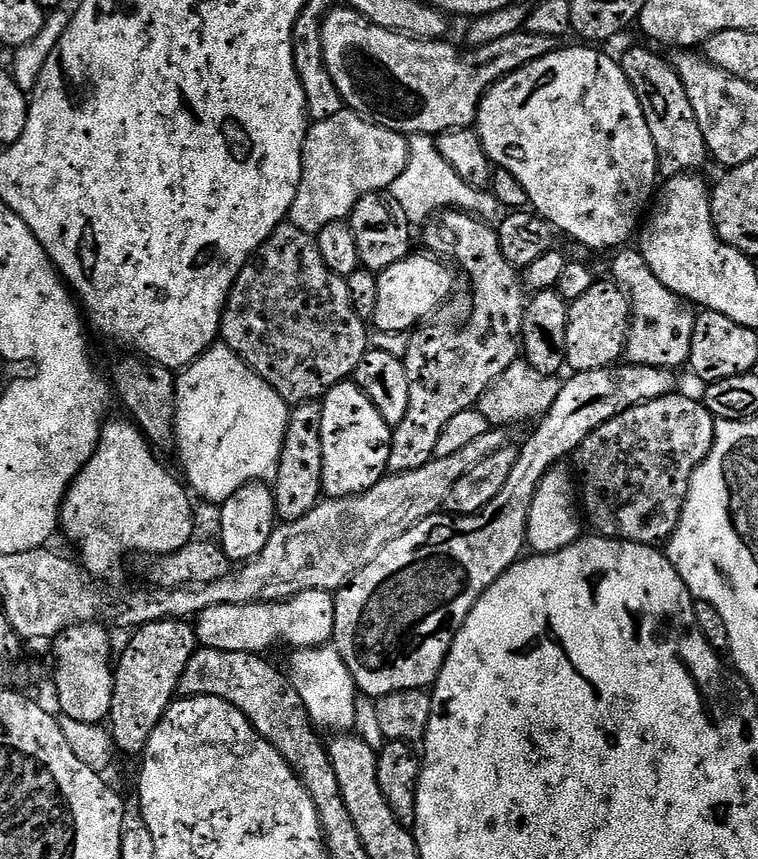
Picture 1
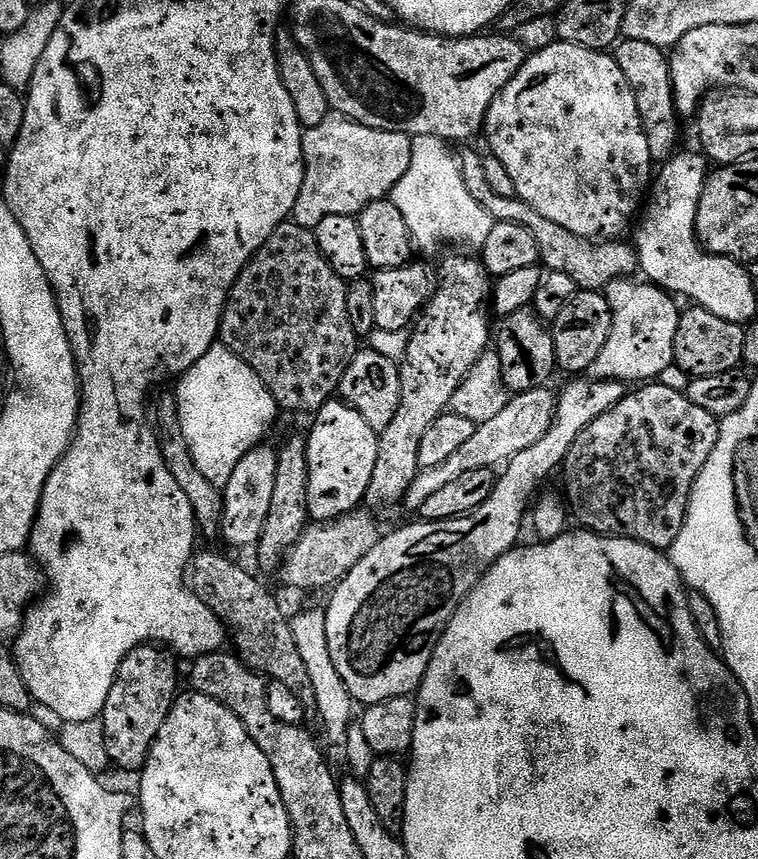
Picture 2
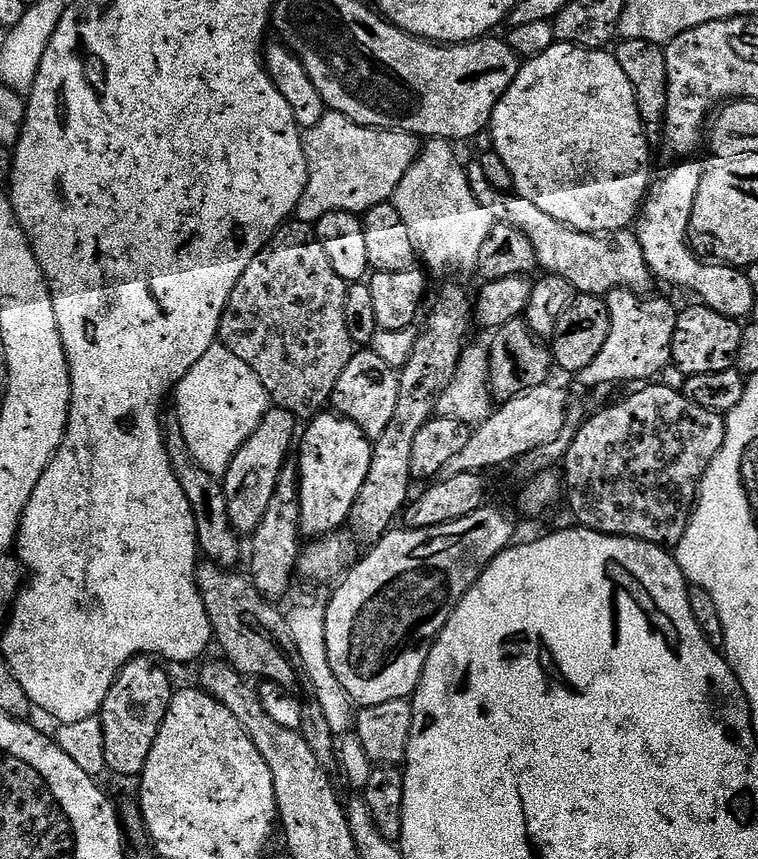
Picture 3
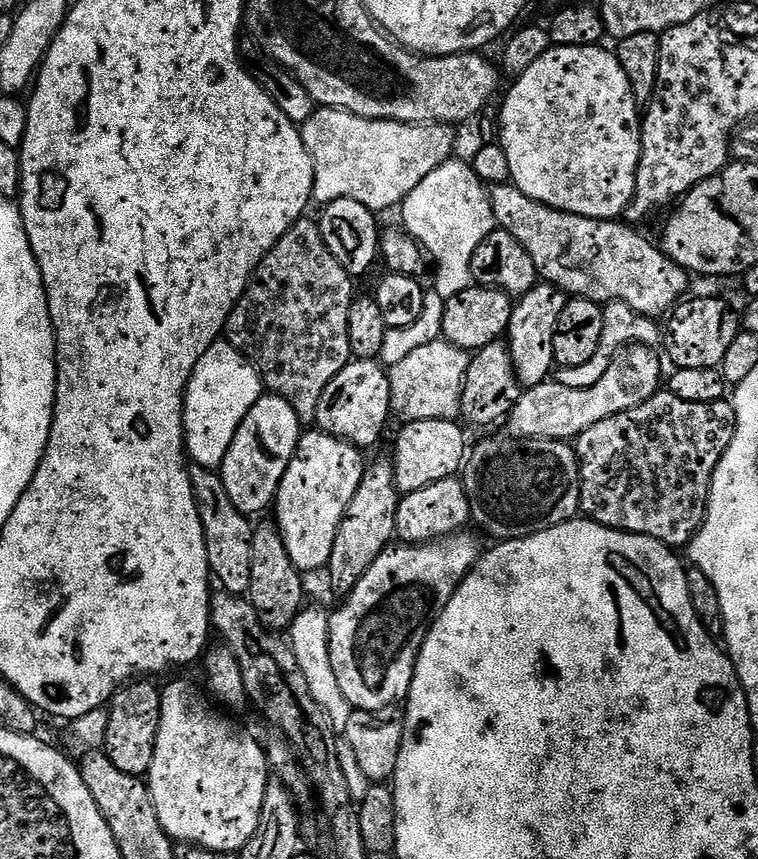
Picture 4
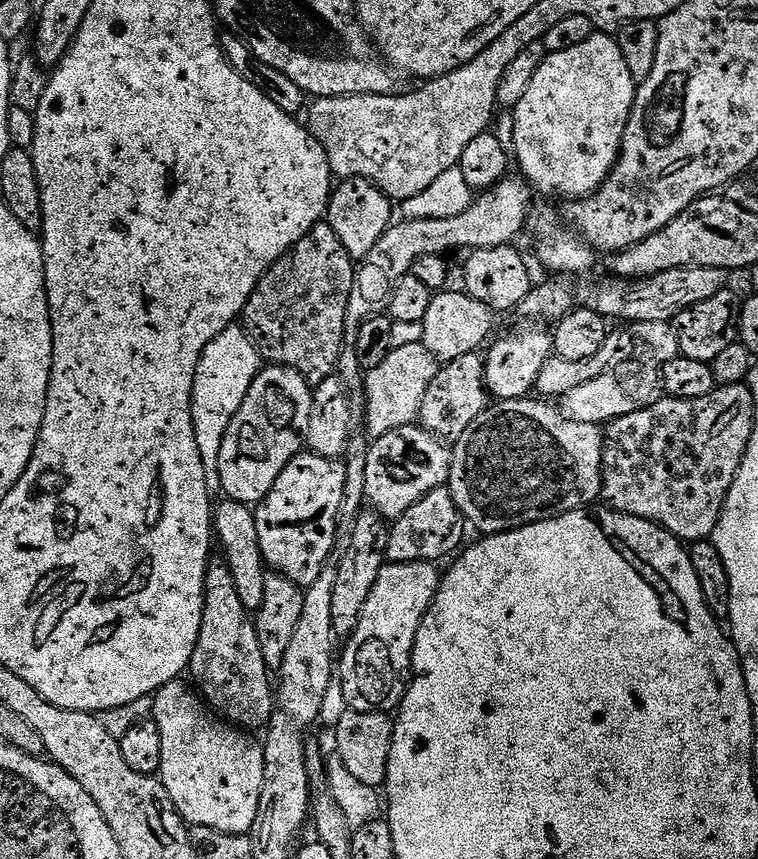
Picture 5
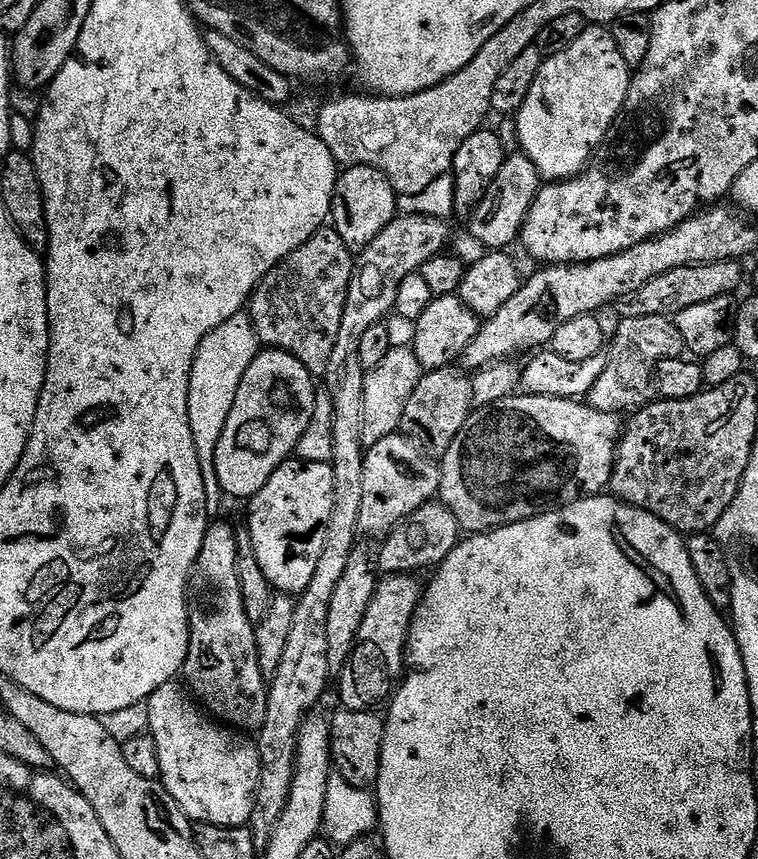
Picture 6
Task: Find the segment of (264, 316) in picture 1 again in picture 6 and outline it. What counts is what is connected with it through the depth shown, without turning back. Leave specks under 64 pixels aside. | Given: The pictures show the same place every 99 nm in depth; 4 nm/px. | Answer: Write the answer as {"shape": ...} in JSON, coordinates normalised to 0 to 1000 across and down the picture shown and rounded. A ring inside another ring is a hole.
{"shape":[[[423,268],[408,277],[397,289],[388,291],[365,311],[360,312],[346,327],[346,341],[348,350],[343,359],[359,374],[354,383],[347,383],[346,396],[354,403],[380,410],[384,414],[392,414],[408,433],[427,435],[433,432],[433,423],[438,416],[441,403],[446,398],[446,386],[451,380],[453,366],[456,361],[458,345],[467,327],[467,306],[464,307],[466,290],[455,284],[454,278],[442,272],[434,272]]]}

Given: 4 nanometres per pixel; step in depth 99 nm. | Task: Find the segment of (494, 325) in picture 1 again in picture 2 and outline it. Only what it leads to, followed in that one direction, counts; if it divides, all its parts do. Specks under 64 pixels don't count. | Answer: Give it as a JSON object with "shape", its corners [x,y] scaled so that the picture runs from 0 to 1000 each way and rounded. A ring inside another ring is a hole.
{"shape":[[[599,289],[588,292],[579,314],[575,314],[579,331],[547,374],[540,406],[528,424],[528,476],[520,491],[500,504],[501,529],[485,567],[487,583],[512,587],[516,582],[532,583],[537,579],[541,566],[557,548],[551,538],[557,510],[562,510],[562,503],[578,485],[586,483],[603,452],[609,449],[646,403],[646,373],[639,354],[648,348],[650,325],[632,299],[604,296]]]}

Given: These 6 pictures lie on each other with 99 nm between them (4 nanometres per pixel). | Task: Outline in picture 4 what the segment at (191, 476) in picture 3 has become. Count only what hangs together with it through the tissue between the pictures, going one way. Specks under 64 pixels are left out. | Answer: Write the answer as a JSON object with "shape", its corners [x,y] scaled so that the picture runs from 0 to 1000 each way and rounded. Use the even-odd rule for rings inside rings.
{"shape":[[[253,540],[253,569],[259,576],[261,598],[266,603],[269,625],[272,626],[272,650],[274,665],[290,679],[289,683],[305,694],[326,695],[330,687],[330,636],[335,610],[309,584],[303,584],[303,575],[298,575],[298,566],[293,561],[289,548],[268,545],[264,540]]]}

